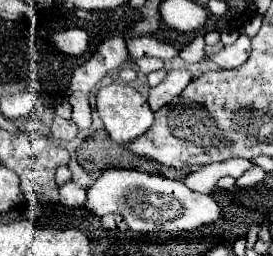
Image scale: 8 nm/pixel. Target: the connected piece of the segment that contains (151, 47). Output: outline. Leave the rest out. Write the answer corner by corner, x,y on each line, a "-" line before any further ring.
148,36
128,38
126,50
128,50
130,60
142,58
142,56
156,56
156,58
168,60
168,58
174,58
178,54
178,50
174,46
170,46
166,42
158,42
156,38
148,38

